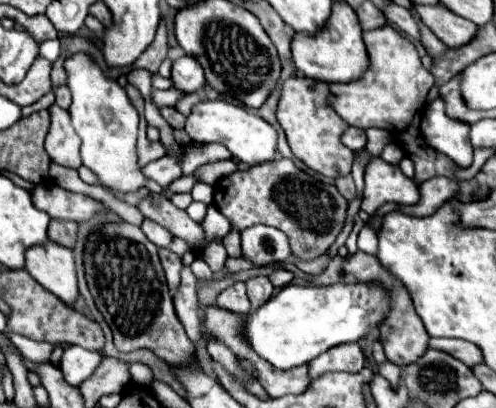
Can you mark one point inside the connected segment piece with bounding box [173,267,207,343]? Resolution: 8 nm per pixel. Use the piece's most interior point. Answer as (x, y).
(185, 298)

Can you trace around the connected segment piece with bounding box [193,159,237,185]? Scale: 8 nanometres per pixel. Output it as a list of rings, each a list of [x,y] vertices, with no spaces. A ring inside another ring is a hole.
[[[227,159],[227,161],[215,161],[215,163],[205,163],[201,165],[193,175],[197,181],[203,181],[203,183],[209,183],[209,185],[215,185],[219,179],[231,175],[235,171],[235,161]]]

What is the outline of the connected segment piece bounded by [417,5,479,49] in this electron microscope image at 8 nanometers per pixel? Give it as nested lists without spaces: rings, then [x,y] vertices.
[[[417,5],[417,11],[423,23],[451,49],[467,45],[479,27],[459,15],[453,15],[447,7],[441,5]]]

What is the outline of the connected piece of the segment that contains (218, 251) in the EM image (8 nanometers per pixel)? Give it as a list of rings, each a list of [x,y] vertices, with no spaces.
[[[214,239],[205,249],[203,249],[203,259],[215,273],[224,268],[228,255],[222,244],[222,240]]]

